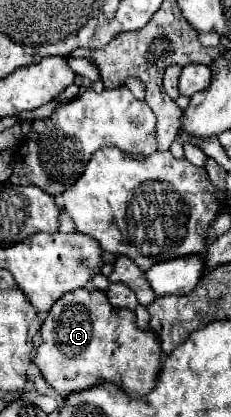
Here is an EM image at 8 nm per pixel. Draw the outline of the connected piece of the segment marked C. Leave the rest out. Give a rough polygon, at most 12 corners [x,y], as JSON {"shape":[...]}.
{"shape":[[104,291],[48,311],[34,363],[62,397],[156,383],[158,337]]}

